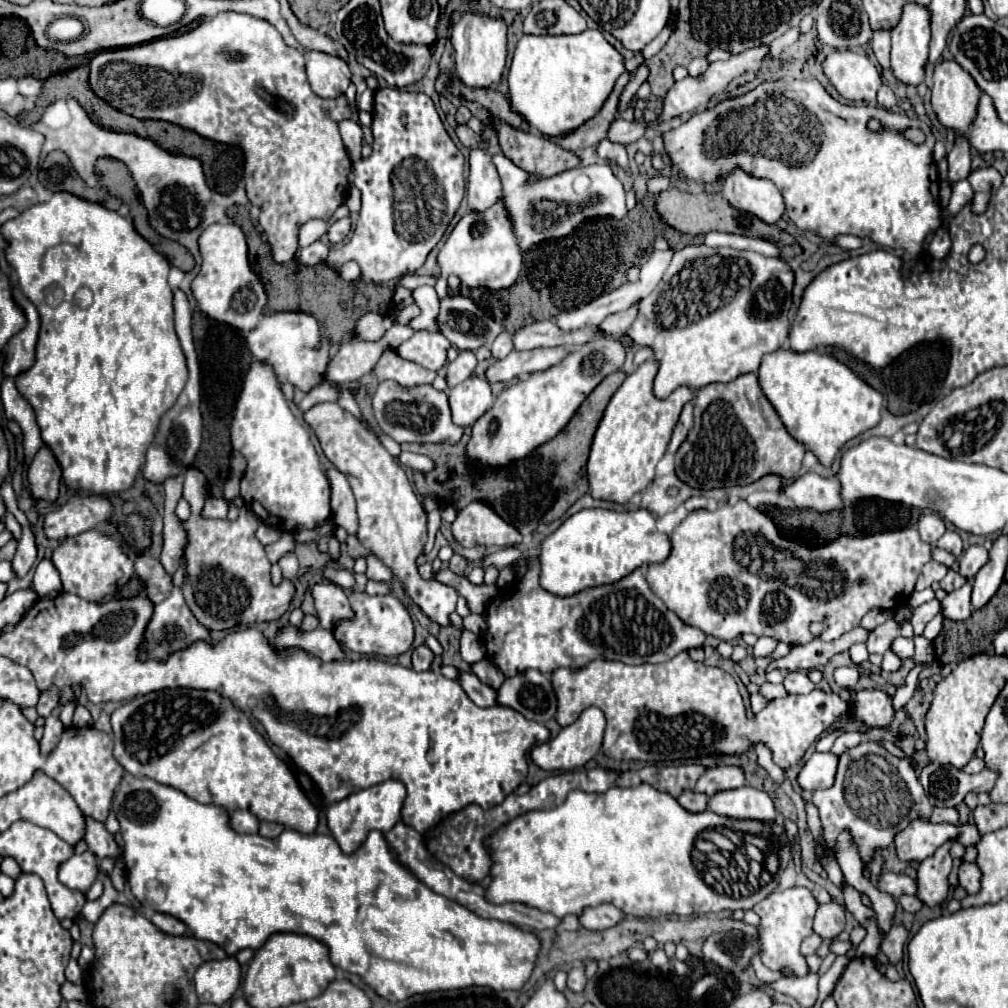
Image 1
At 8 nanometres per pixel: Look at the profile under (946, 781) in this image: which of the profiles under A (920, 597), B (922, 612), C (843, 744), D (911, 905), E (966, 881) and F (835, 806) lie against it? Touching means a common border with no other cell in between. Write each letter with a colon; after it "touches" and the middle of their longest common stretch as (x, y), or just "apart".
A: apart
B: apart
C: apart
D: apart
E: apart
F: touches (925, 792)

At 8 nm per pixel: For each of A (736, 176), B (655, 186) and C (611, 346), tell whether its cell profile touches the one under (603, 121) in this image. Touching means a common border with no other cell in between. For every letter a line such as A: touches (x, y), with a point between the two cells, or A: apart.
A: apart
B: apart
C: apart

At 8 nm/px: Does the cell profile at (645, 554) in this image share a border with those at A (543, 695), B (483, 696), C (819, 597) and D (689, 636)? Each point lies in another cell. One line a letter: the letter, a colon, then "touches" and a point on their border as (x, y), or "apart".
A: apart
B: apart
C: touches (668, 555)
D: touches (585, 588)

